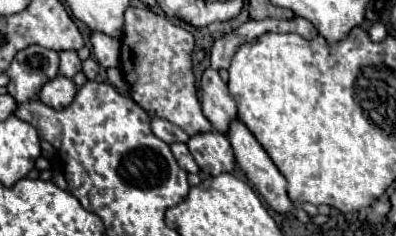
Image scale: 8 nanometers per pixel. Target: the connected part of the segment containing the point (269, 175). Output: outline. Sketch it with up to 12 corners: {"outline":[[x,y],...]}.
{"outline":[[240,119],[226,133],[264,201],[290,215],[286,179]]}

